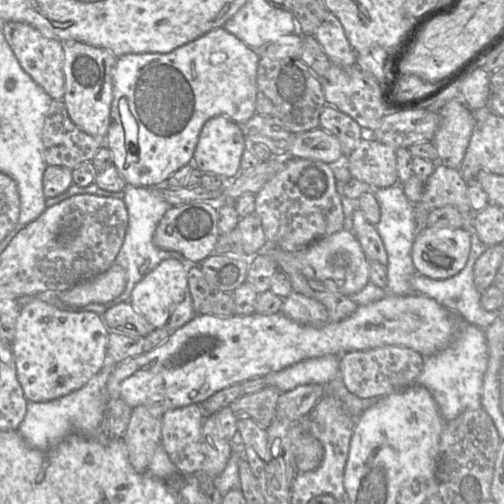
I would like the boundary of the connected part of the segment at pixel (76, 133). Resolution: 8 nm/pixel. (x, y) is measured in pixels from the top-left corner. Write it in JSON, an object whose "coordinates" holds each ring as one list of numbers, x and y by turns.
{"coordinates":[[52,99,51,106,45,117,42,142,44,160,48,166,61,166,71,170,83,162,91,161,97,150,105,143,105,141,87,134,73,123,62,99]]}

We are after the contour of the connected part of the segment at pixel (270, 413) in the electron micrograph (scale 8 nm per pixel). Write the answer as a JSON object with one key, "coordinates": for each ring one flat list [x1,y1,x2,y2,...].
{"coordinates":[[266,386,256,393,243,395,228,407,238,417,251,417,267,429,276,419,276,408,281,393,276,387]]}

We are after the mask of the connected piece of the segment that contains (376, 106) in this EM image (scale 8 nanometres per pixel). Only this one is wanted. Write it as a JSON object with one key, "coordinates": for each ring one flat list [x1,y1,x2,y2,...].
{"coordinates":[[332,64,320,80,327,104,353,118,361,127,378,129,382,119,390,111,381,100,380,83,370,73,363,72,357,65,342,67]]}

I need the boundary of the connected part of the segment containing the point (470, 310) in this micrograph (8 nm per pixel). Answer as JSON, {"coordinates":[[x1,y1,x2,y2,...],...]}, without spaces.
{"coordinates":[[470,230,470,236,471,248,468,261,459,273,443,280,430,279,419,274,414,274,410,279,410,286,414,293,419,293,434,299,452,314,485,330,499,317,499,311,487,311,481,305,482,292,480,292,475,286,473,270,475,262,486,250,487,246,479,239,474,230]]}

